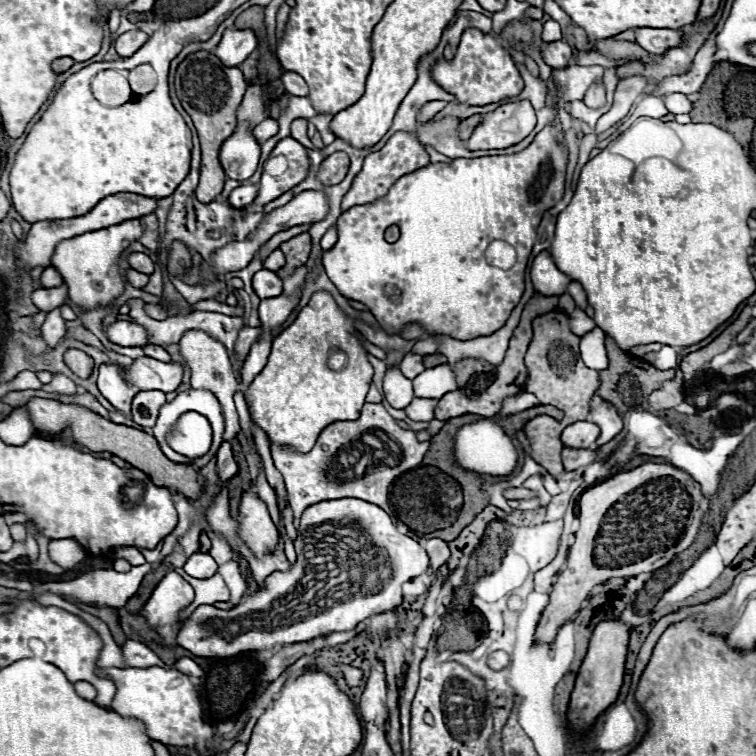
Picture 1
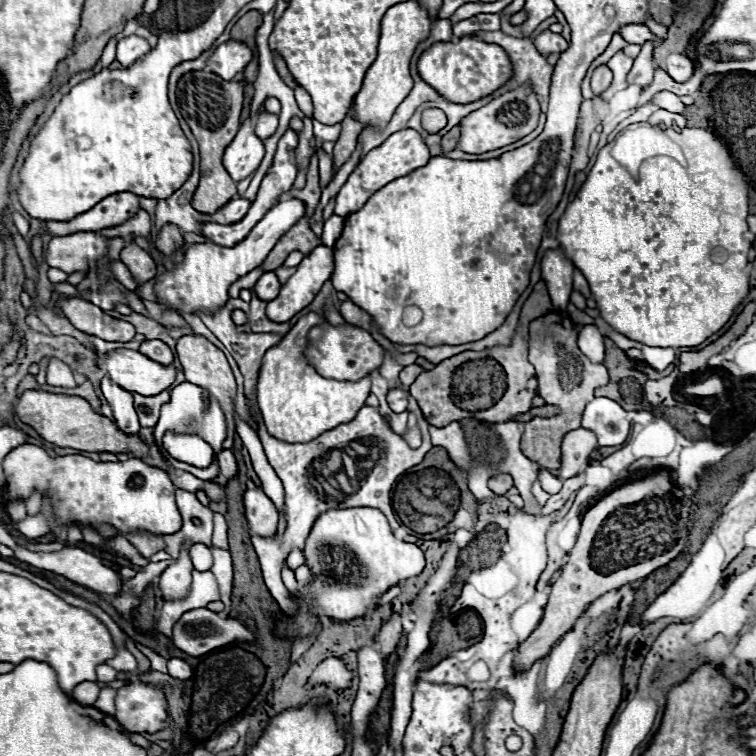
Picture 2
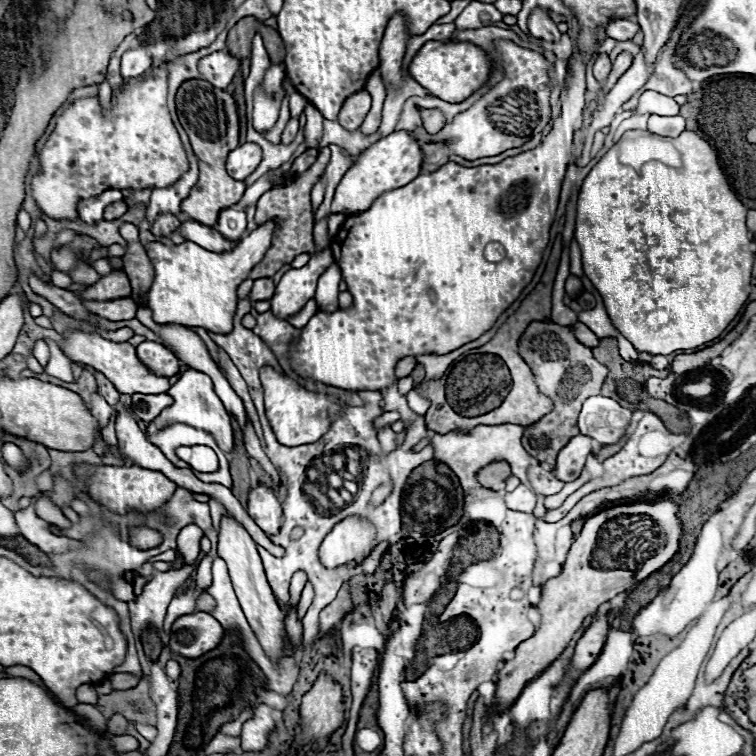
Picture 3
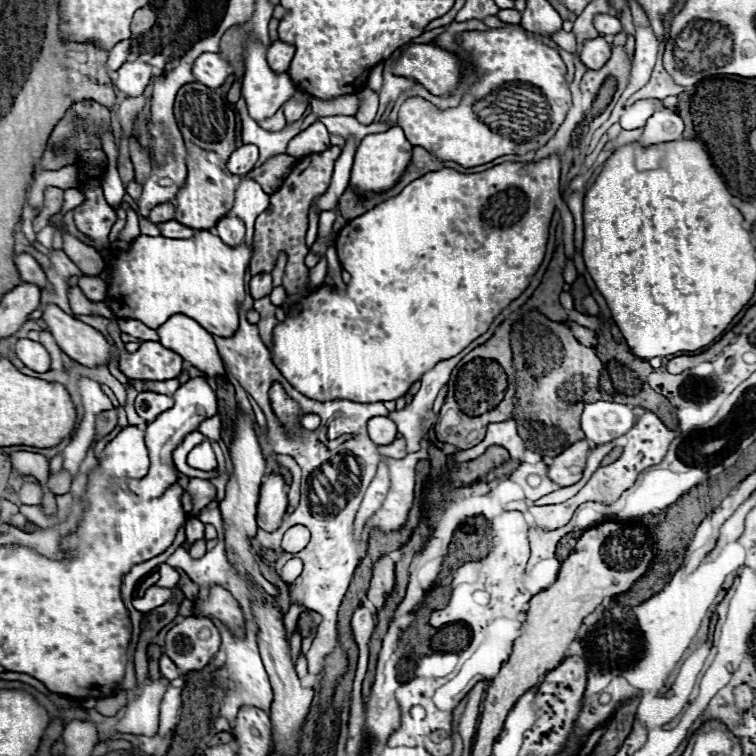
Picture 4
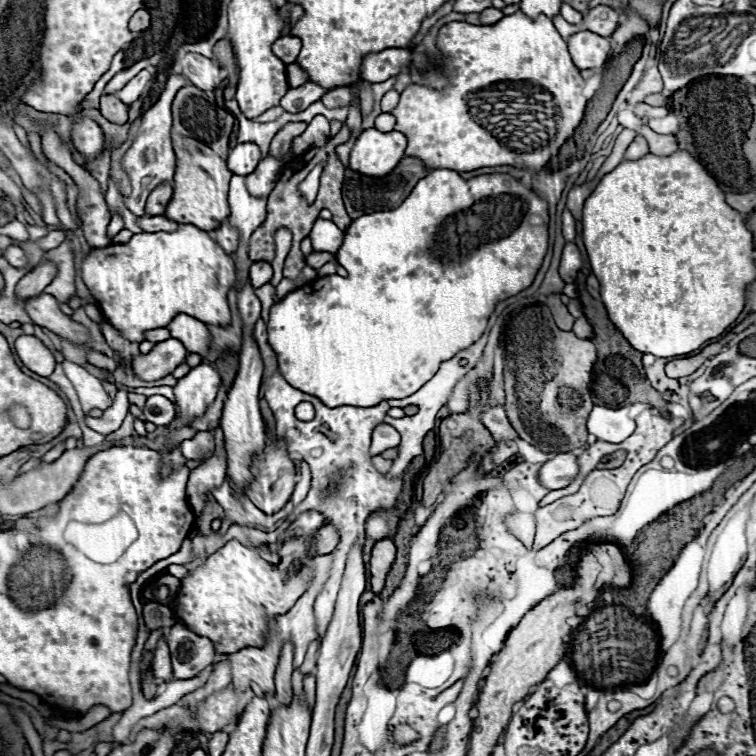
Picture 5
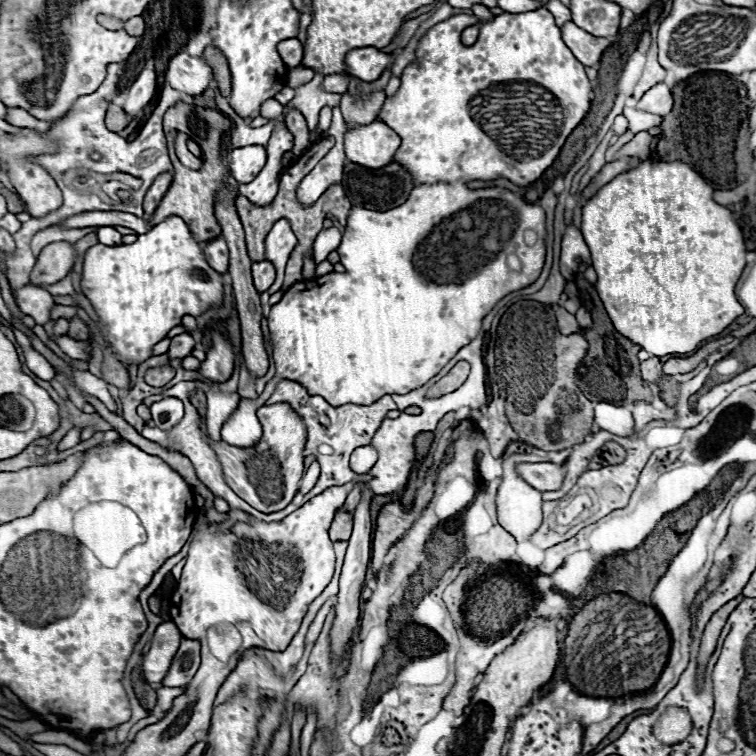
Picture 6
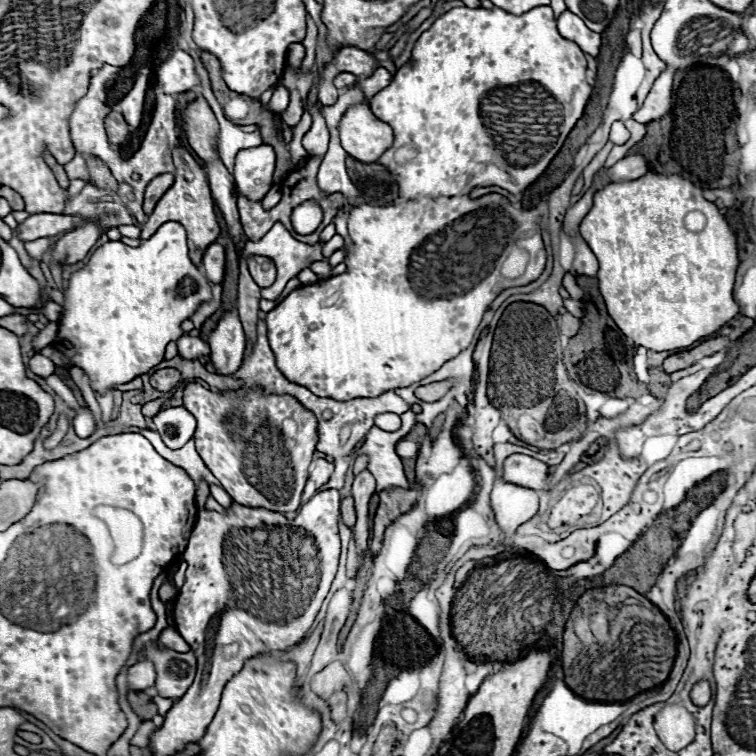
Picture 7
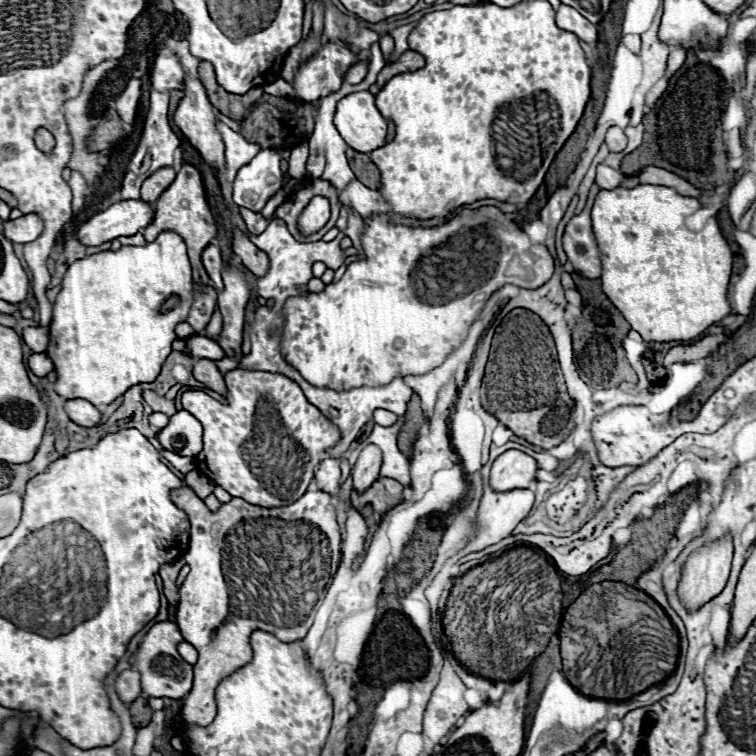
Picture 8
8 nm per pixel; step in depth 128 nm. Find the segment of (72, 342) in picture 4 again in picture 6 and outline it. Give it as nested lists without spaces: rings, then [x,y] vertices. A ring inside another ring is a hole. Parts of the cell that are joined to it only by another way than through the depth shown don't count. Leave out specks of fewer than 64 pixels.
[[[26,284],[18,290],[12,288],[12,294],[22,310],[22,314],[28,314],[36,320],[36,324],[44,324],[50,320],[50,308],[54,306],[52,294],[46,292],[42,286]]]

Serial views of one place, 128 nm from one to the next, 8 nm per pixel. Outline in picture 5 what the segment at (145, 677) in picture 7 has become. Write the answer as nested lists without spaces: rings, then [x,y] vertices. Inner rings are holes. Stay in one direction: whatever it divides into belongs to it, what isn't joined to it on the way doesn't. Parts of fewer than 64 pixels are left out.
[[[166,634],[158,640],[158,646],[154,650],[152,672],[154,672],[156,678],[162,678],[162,680],[170,680],[172,678],[172,666],[170,666],[170,652],[168,652]]]

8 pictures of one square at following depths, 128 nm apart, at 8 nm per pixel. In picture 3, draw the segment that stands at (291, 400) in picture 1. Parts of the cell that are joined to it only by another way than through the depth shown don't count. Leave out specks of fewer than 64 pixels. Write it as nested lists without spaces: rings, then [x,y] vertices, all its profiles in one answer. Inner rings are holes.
[[[262,368],[260,380],[264,386],[266,416],[272,424],[272,430],[274,430],[278,442],[284,446],[300,446],[300,444],[316,442],[328,430],[332,416],[336,416],[336,412],[340,412],[340,404],[344,404],[344,400],[340,400],[336,396],[308,392],[296,380],[292,380],[288,376],[280,376],[274,368]]]

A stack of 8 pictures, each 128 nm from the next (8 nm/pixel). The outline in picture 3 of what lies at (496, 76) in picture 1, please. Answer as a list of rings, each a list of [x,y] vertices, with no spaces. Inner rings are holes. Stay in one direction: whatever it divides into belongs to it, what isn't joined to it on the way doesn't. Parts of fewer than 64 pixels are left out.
[[[426,42],[416,56],[412,58],[408,72],[410,76],[428,90],[428,94],[438,96],[440,100],[446,102],[462,102],[466,100],[472,92],[476,92],[490,76],[490,58],[486,56],[484,50],[480,50],[474,44],[468,42]]]

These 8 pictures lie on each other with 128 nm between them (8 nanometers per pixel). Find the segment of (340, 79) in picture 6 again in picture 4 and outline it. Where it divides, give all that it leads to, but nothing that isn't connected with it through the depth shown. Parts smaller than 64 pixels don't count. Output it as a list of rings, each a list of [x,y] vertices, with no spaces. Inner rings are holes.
[[[296,90],[286,102],[284,102],[284,114],[286,114],[286,122],[292,122],[292,120],[298,120],[302,116],[302,112],[308,108],[310,104],[310,94],[304,92],[304,90]]]

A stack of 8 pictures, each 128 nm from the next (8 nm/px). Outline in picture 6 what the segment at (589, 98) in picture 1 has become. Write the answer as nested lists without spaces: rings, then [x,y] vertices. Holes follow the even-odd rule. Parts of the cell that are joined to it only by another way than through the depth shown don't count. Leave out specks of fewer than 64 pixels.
[[[566,22],[562,26],[562,38],[566,46],[572,50],[572,54],[584,64],[584,66],[596,66],[600,62],[602,52],[608,48],[610,40],[592,36],[574,22]]]

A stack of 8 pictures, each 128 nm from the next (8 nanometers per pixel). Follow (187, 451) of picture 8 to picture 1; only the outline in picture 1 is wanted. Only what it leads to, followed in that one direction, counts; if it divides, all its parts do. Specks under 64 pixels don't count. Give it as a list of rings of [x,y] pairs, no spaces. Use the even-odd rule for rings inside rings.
[[[138,392],[132,400],[132,420],[140,426],[154,426],[160,406],[166,402],[164,392]]]

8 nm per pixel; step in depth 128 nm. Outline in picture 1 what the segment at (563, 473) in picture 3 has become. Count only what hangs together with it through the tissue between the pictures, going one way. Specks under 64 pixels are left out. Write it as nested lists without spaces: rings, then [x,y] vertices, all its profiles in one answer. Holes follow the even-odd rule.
[[[574,422],[570,426],[564,428],[562,432],[562,444],[566,448],[582,448],[588,450],[592,448],[592,444],[596,442],[596,438],[600,436],[600,428],[592,422]]]

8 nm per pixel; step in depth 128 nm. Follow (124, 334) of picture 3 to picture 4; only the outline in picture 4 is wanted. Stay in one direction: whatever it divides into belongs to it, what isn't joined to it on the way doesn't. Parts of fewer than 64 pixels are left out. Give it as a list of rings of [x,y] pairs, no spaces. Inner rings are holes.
[[[122,320],[122,332],[130,334],[130,336],[134,336],[134,338],[140,338],[142,342],[158,340],[158,338],[160,338],[156,330],[152,330],[152,328],[148,328],[148,326],[144,326],[144,324],[142,324],[142,322],[138,322],[138,320]]]

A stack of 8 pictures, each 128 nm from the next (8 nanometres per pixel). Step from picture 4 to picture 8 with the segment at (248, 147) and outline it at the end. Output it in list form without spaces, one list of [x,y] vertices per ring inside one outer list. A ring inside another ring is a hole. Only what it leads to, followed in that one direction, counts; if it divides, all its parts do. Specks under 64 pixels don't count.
[[[264,148],[252,158],[252,162],[238,170],[234,180],[234,202],[240,208],[260,212],[266,202],[280,190],[280,186],[280,154],[278,150]]]

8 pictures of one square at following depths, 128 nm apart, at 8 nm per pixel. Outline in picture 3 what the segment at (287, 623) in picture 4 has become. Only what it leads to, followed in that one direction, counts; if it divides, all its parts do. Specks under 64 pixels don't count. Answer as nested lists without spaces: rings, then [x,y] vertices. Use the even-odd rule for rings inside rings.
[[[298,571],[294,574],[290,583],[290,603],[297,605],[300,600],[301,592],[307,581],[306,574],[303,571]]]

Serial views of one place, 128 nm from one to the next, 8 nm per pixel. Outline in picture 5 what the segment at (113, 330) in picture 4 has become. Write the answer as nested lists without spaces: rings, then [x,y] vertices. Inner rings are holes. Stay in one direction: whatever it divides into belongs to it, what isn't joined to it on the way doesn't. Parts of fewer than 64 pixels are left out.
[[[168,338],[164,342],[158,342],[150,354],[134,358],[132,372],[142,380],[158,380],[174,372],[174,368],[186,360],[186,354],[188,350],[180,340]],[[88,350],[88,352],[86,352],[86,360],[88,360],[90,364],[98,366],[98,368],[108,368],[108,370],[114,370],[116,366],[120,366],[120,362],[106,358],[106,356],[104,356],[102,352],[98,352],[98,350]]]

